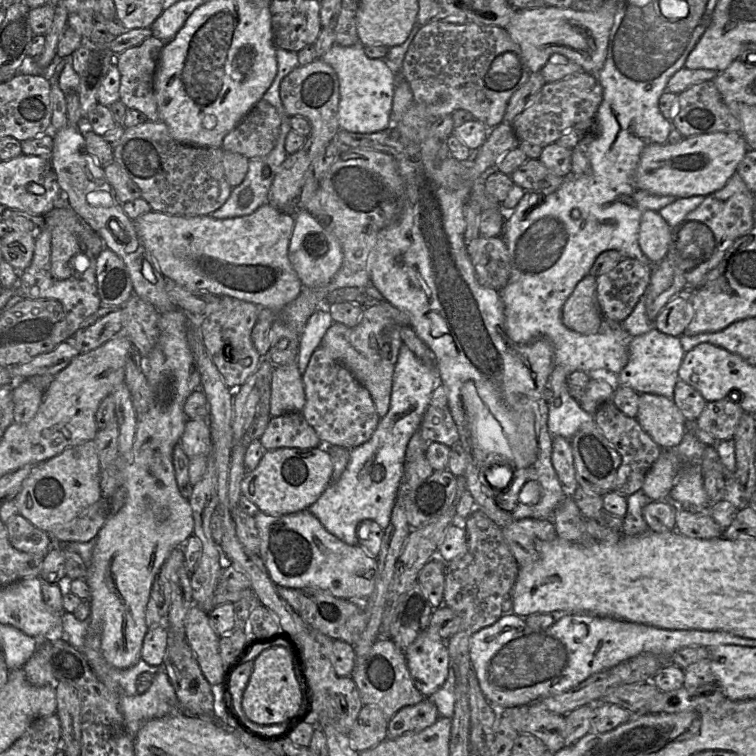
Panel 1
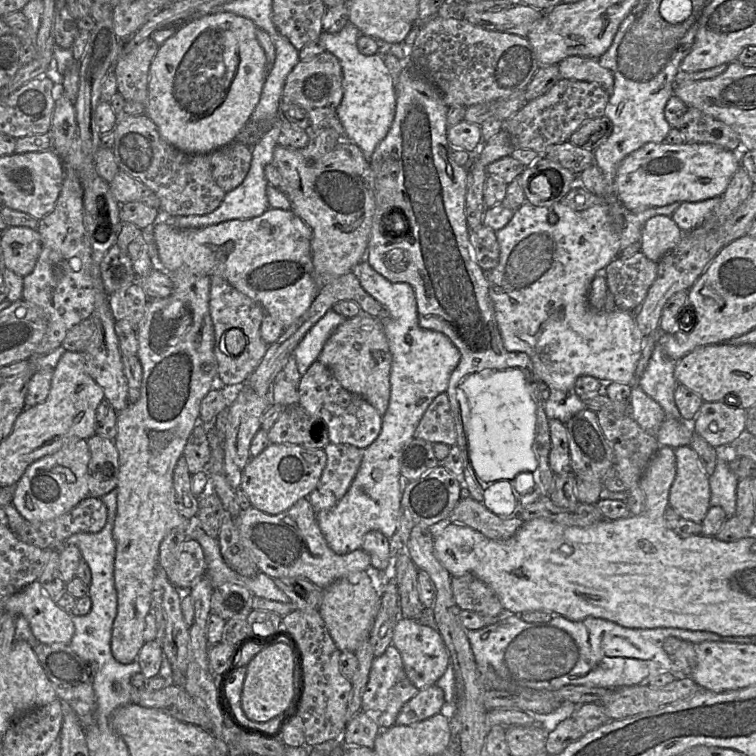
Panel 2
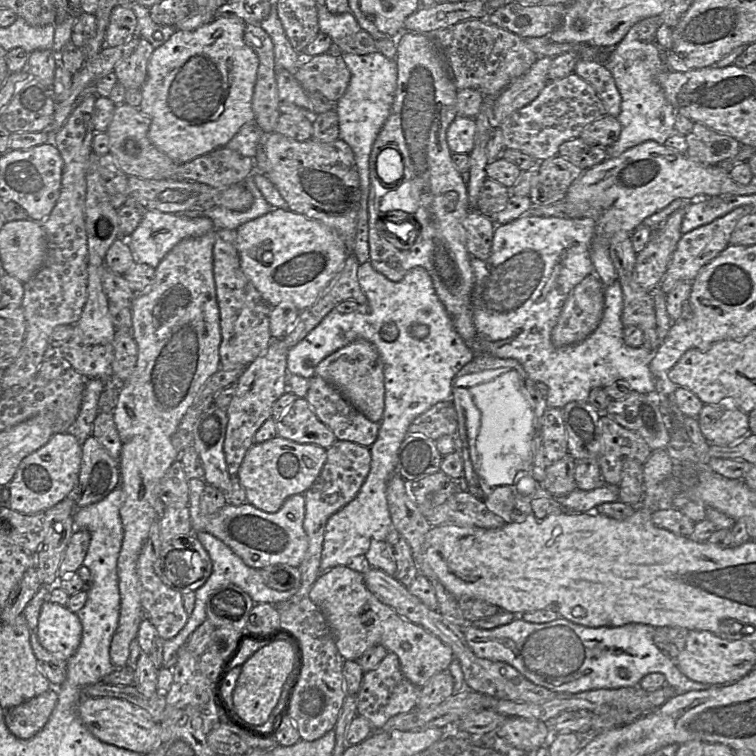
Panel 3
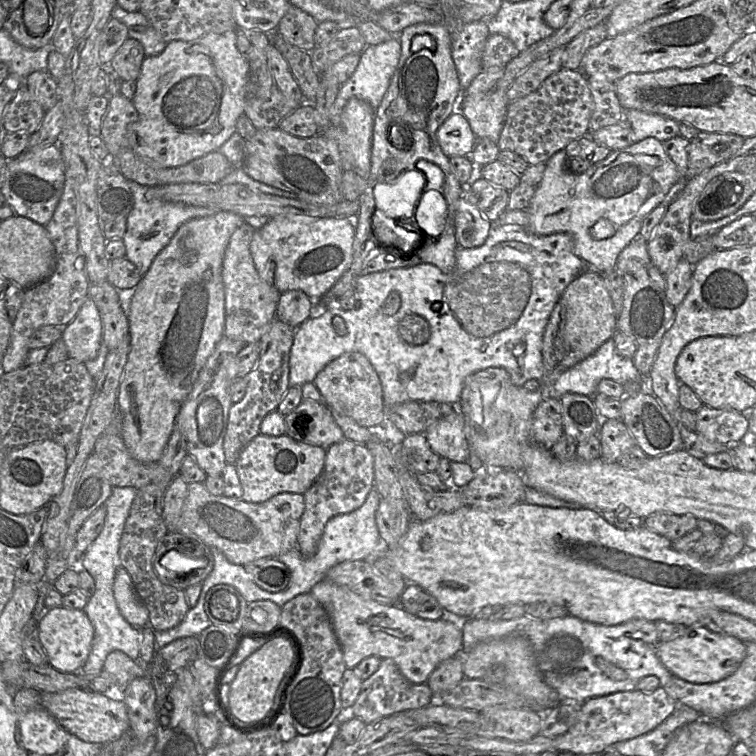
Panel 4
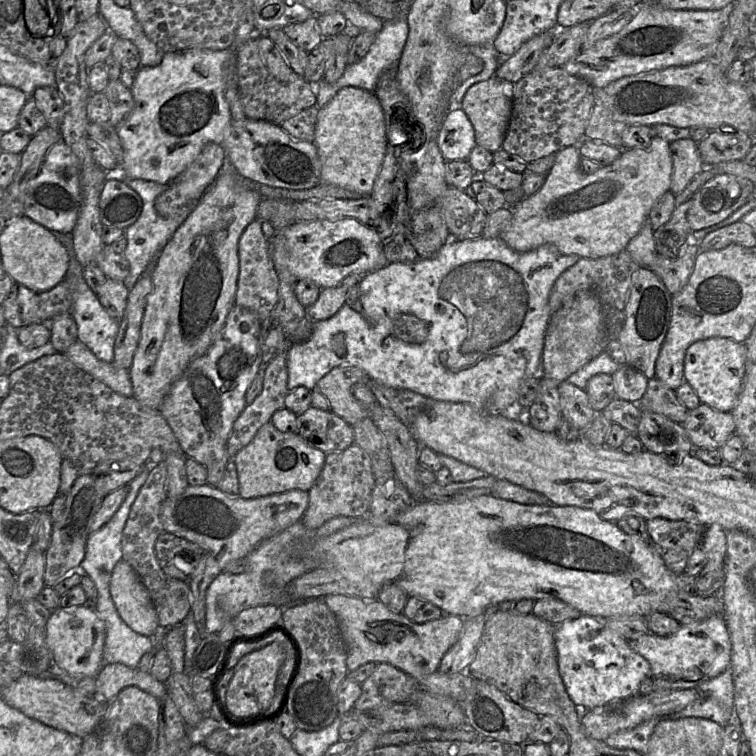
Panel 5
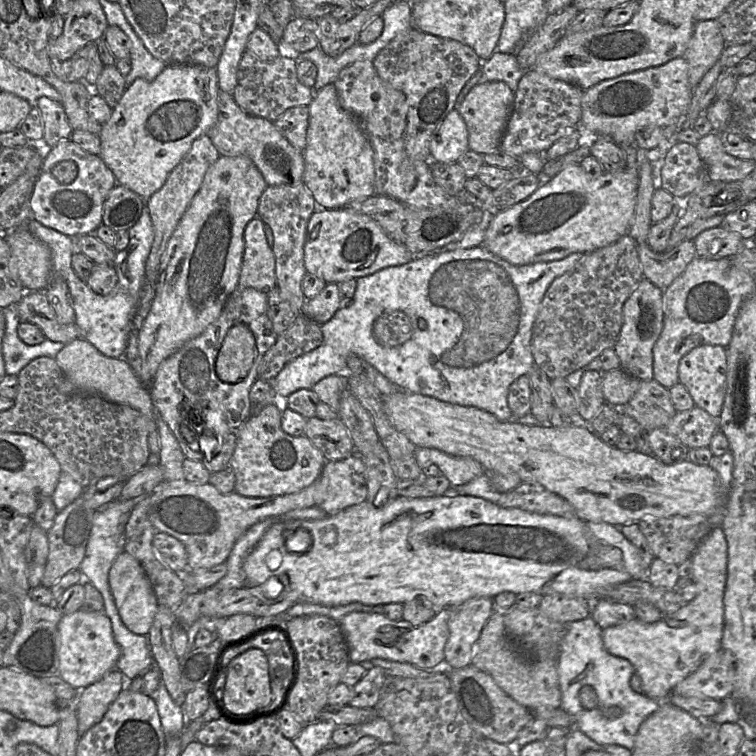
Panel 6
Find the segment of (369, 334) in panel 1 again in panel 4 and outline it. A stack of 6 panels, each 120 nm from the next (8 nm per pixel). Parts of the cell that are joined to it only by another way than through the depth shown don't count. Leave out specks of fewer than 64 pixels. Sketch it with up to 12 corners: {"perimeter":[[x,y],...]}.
{"perimeter":[[347,352],[314,384],[323,402],[377,430],[386,417],[380,379]]}

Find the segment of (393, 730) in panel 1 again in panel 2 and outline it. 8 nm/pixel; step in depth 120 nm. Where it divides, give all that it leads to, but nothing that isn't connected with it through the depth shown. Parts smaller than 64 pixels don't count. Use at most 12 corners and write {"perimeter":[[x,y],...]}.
{"perimeter":[[436,684],[419,690],[400,710],[407,726],[447,711]]}

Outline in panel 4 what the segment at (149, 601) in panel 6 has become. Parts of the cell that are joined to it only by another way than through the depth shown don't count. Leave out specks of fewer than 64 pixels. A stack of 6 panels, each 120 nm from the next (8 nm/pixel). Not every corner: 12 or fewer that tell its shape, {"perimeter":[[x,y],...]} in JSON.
{"perimeter":[[118,568],[114,597],[133,627],[148,626],[148,611],[131,577]]}

